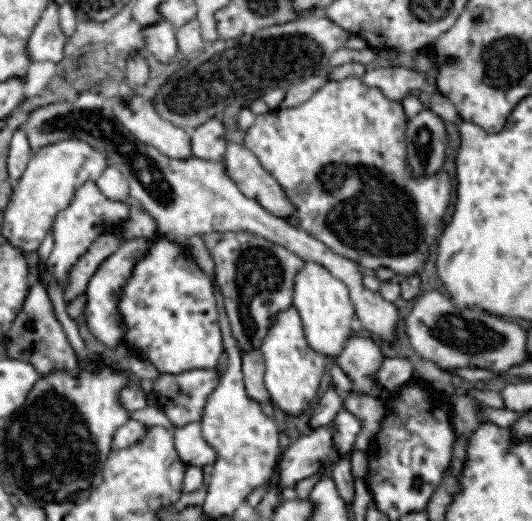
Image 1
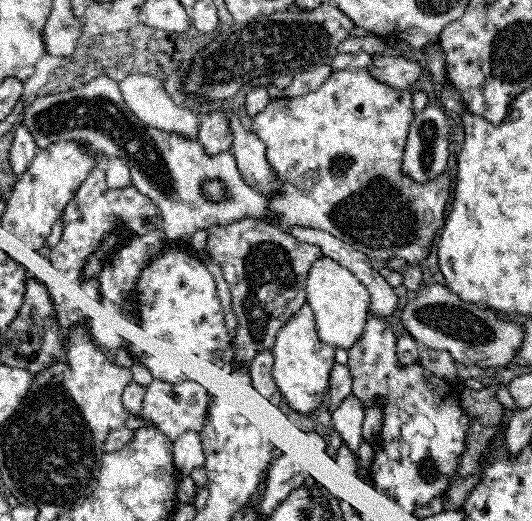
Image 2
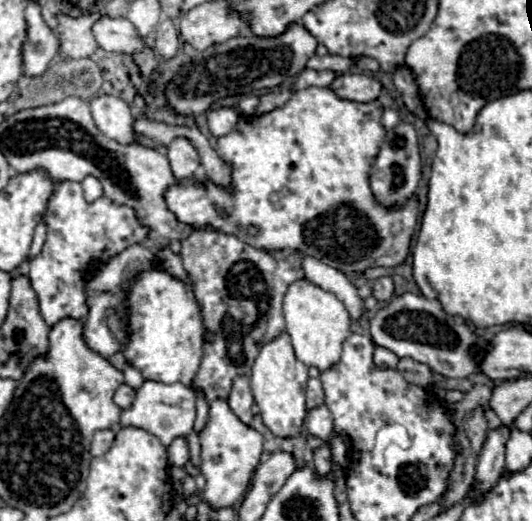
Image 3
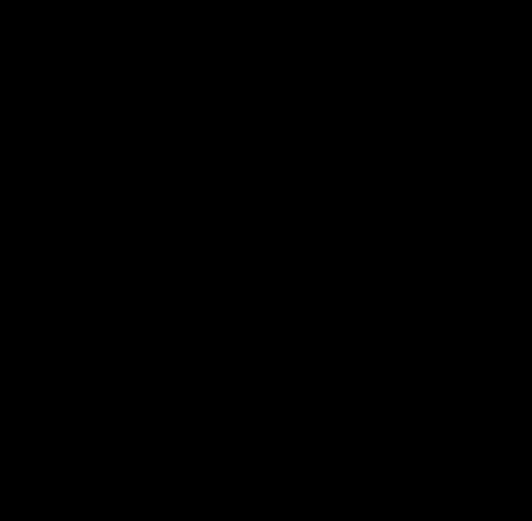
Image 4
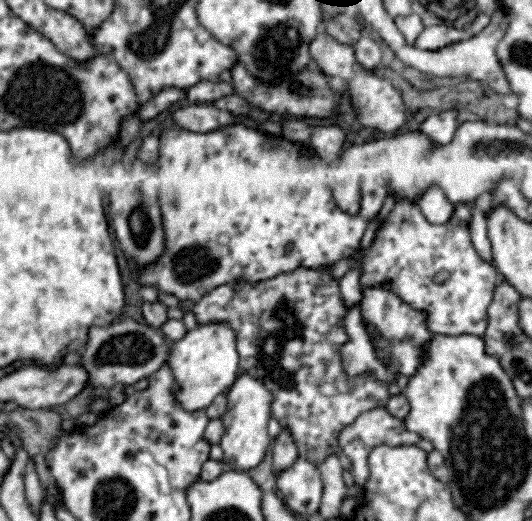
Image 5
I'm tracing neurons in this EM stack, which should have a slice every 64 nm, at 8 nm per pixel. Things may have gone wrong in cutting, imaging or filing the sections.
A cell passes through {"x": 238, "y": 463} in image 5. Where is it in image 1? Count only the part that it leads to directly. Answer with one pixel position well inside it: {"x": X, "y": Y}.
{"x": 294, "y": 370}

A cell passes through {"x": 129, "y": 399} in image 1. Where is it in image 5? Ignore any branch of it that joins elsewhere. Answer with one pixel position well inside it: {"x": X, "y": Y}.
{"x": 398, "y": 406}

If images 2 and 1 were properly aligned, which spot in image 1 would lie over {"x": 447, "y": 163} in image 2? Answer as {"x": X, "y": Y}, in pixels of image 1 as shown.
{"x": 442, "y": 169}

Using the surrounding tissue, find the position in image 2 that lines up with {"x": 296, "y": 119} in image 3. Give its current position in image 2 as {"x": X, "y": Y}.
{"x": 326, "y": 102}

